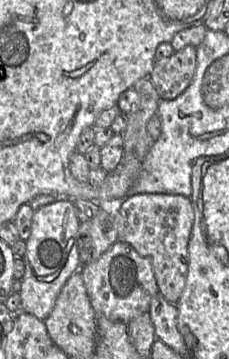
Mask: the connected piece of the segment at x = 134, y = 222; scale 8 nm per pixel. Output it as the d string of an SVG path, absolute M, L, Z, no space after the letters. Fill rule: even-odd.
M142 193L118 203L118 241L130 244L151 262L159 292L176 304L185 288L189 268L189 240L194 223L191 199L179 194Z

